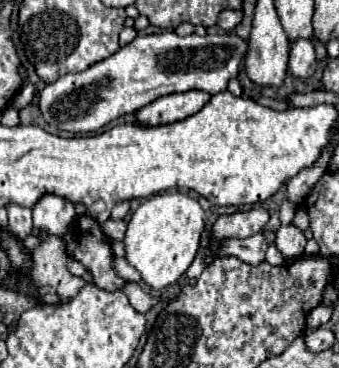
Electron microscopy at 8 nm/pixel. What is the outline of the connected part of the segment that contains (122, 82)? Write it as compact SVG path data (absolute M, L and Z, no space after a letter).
M174 32L138 34L110 58L46 84L46 88L38 92L38 108L44 120L58 130L98 132L108 122L138 112L142 106L166 94L188 90L204 90L208 94L224 92L228 82L238 76L246 50L248 42L236 32L214 36L190 34L184 38Z

